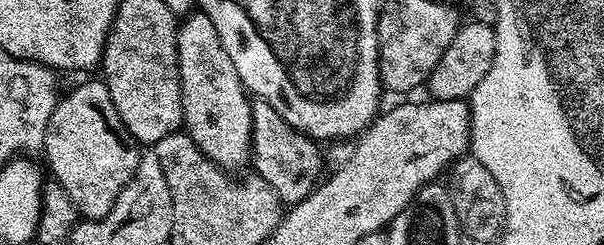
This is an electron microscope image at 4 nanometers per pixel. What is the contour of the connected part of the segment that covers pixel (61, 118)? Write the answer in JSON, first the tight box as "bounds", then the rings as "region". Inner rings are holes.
{"bounds":[41,79,141,221],"region":[[[95,79],[83,81],[60,96],[53,115],[49,115],[41,153],[47,156],[50,176],[73,199],[80,218],[96,221],[113,211],[113,203],[117,203],[121,191],[133,179],[141,146],[129,135],[125,123],[121,123],[109,87],[103,80]]]}

